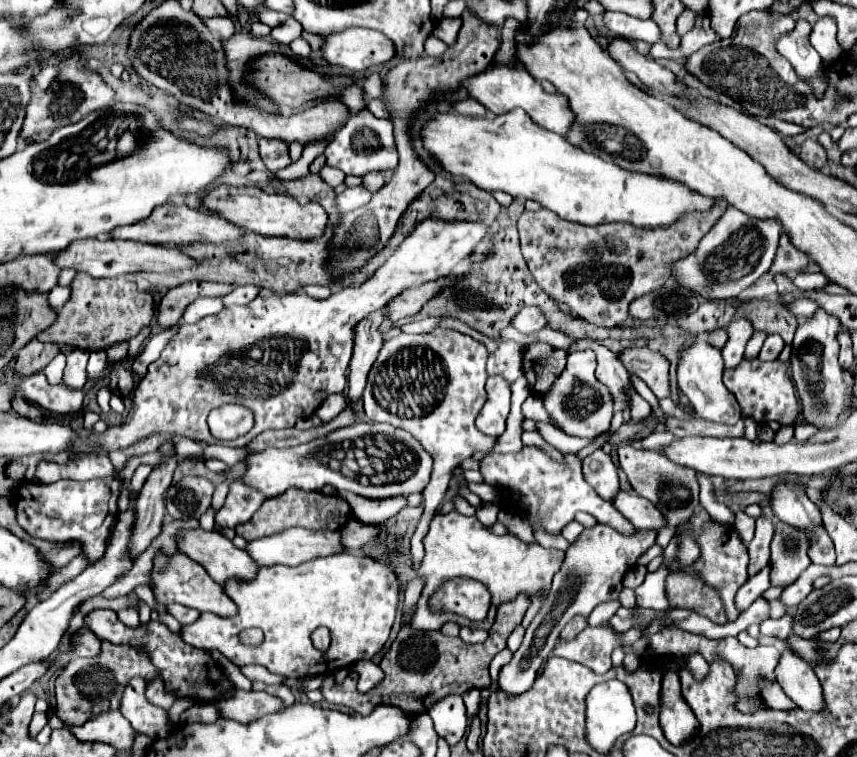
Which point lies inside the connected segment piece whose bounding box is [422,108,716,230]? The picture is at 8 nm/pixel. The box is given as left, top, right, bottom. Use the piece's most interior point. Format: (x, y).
(511, 153)

